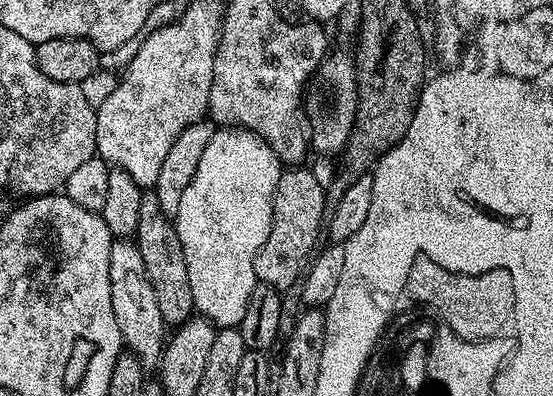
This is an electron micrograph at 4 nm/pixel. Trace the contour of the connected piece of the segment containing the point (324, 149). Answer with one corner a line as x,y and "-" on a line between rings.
333,50
320,63
320,68
312,74
306,88
304,113
306,126
310,132
310,147
313,152
324,157
336,157
344,150
352,132
356,116
356,65
351,54

